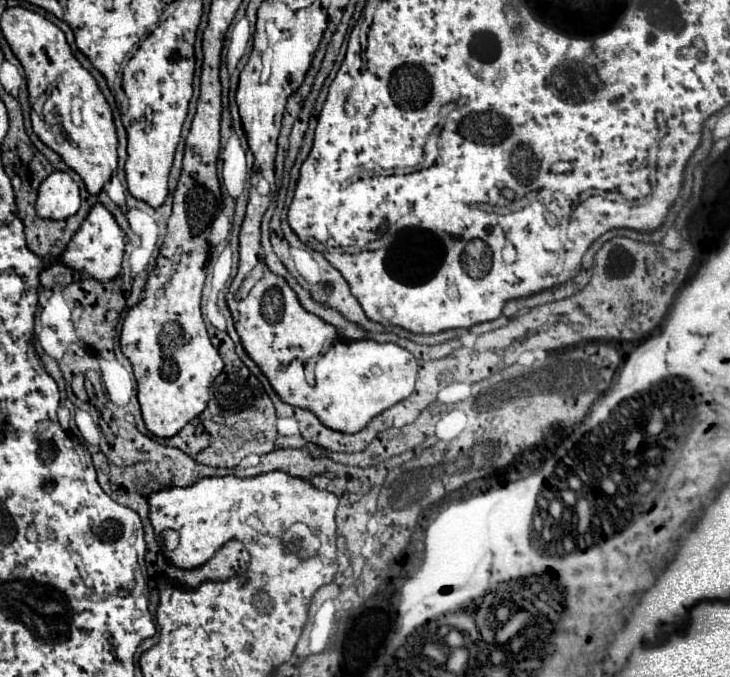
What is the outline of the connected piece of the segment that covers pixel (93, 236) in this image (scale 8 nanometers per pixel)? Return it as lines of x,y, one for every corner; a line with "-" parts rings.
97,202
79,230
73,234
69,246
61,254
61,264
67,264
67,268
79,270
89,278
95,278
97,282
111,282
121,272
121,260
125,252
125,232
115,222
113,214
107,208
101,208
101,202

